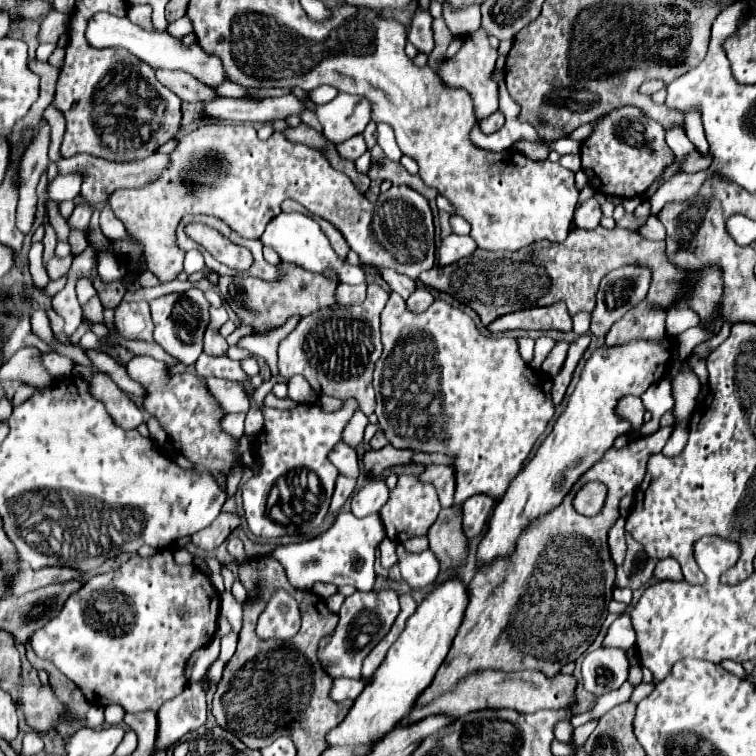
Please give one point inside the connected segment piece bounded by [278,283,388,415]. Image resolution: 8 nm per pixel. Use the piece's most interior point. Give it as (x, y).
(355, 355)

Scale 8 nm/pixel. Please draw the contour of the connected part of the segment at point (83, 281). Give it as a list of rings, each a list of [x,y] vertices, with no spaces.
[[[80,277],[78,283],[76,283],[76,293],[78,293],[78,301],[80,301],[80,305],[84,305],[84,303],[96,293],[96,289],[94,289],[94,285],[92,285],[90,279]]]

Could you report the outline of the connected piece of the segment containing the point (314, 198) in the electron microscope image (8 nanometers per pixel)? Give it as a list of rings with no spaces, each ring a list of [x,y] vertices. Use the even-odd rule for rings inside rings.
[[[218,121],[198,127],[194,133],[180,137],[180,145],[170,153],[172,165],[160,175],[160,179],[144,189],[118,189],[114,191],[104,205],[86,201],[82,195],[74,197],[76,205],[92,205],[92,209],[102,211],[106,205],[114,211],[114,215],[126,225],[128,233],[138,239],[144,247],[144,257],[148,261],[148,269],[158,275],[162,283],[176,279],[176,275],[183,270],[184,251],[176,243],[176,227],[184,215],[214,215],[222,219],[232,231],[236,231],[244,239],[260,239],[268,221],[272,221],[280,213],[282,199],[294,199],[302,203],[312,215],[318,215],[330,223],[334,223],[350,247],[360,255],[360,261],[374,267],[394,269],[404,273],[412,279],[418,279],[422,271],[434,267],[434,225],[432,225],[432,211],[418,191],[412,191],[406,185],[394,185],[390,191],[380,193],[378,201],[368,201],[350,181],[348,175],[330,167],[326,157],[302,143],[288,141],[282,133],[274,131],[270,139],[260,141],[256,129],[246,123],[230,123]]]

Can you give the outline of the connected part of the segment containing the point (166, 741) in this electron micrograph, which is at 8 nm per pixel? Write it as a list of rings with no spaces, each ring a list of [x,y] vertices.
[[[216,659],[206,679],[190,681],[184,691],[166,701],[158,709],[158,747],[156,749],[170,749],[174,747],[188,731],[198,729],[206,723],[206,695],[212,685],[218,685],[222,679],[224,663]]]

